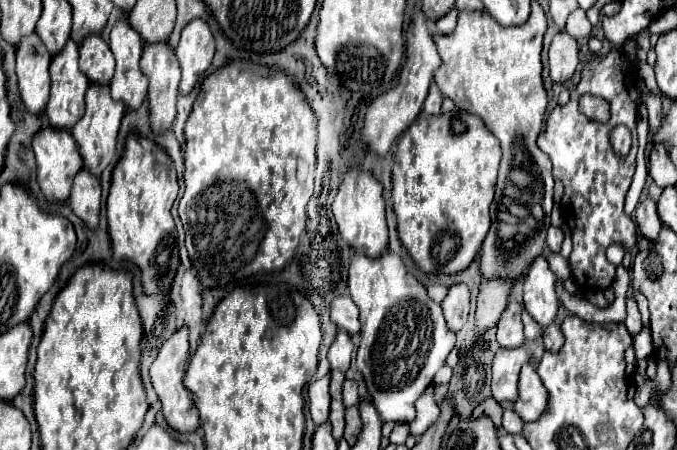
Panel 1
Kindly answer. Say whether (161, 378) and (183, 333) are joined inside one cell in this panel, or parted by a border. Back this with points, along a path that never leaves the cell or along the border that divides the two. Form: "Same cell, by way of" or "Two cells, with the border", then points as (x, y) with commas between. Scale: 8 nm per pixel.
Same cell, by way of (177, 357)

